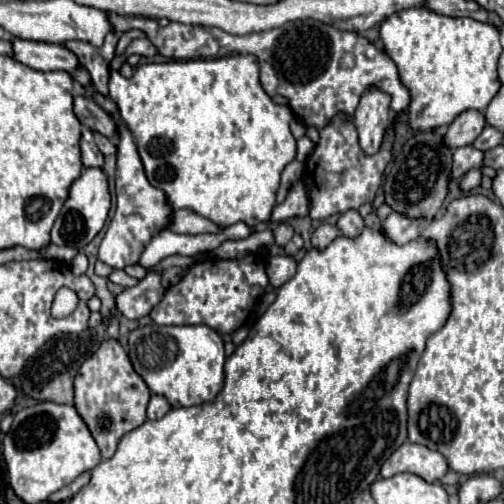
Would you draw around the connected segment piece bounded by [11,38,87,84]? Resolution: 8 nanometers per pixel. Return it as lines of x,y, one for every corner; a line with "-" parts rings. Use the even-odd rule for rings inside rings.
13,38
13,58
33,70
65,70
81,84
87,84
87,76
75,68
75,56
67,52
61,44
39,44
33,40

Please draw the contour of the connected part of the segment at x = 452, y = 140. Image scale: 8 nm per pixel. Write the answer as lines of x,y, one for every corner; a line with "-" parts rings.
467,110
463,114
459,114
447,134
445,134
445,146
447,148
461,148
461,146
469,146
477,136
479,132
485,128
485,118
481,112
475,112
475,110

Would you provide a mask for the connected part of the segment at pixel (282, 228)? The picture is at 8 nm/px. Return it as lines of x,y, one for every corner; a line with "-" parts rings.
287,222
277,224
277,226
273,228
273,236
275,236
275,244
277,244
277,246
285,246
285,244
291,240
291,236
293,236
291,224
287,224

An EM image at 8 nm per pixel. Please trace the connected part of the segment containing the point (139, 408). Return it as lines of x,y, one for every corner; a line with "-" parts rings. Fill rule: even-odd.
105,340
99,350
83,362
79,376
75,376
75,408
89,426
103,460
115,454
115,446
123,434
135,430
147,420
145,410
149,398
151,392
147,384
133,370
127,352
117,340

